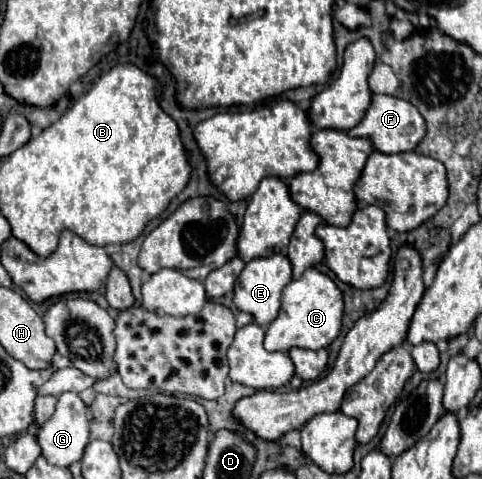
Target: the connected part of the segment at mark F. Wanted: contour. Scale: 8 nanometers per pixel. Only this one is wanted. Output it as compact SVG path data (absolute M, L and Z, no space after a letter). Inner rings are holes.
M375 94L371 108L367 110L365 118L349 130L351 136L361 136L361 138L371 138L375 144L375 150L383 154L397 154L397 152L411 152L419 146L419 142L425 138L427 124L419 110L411 104L405 102L403 98L387 96L387 94Z

